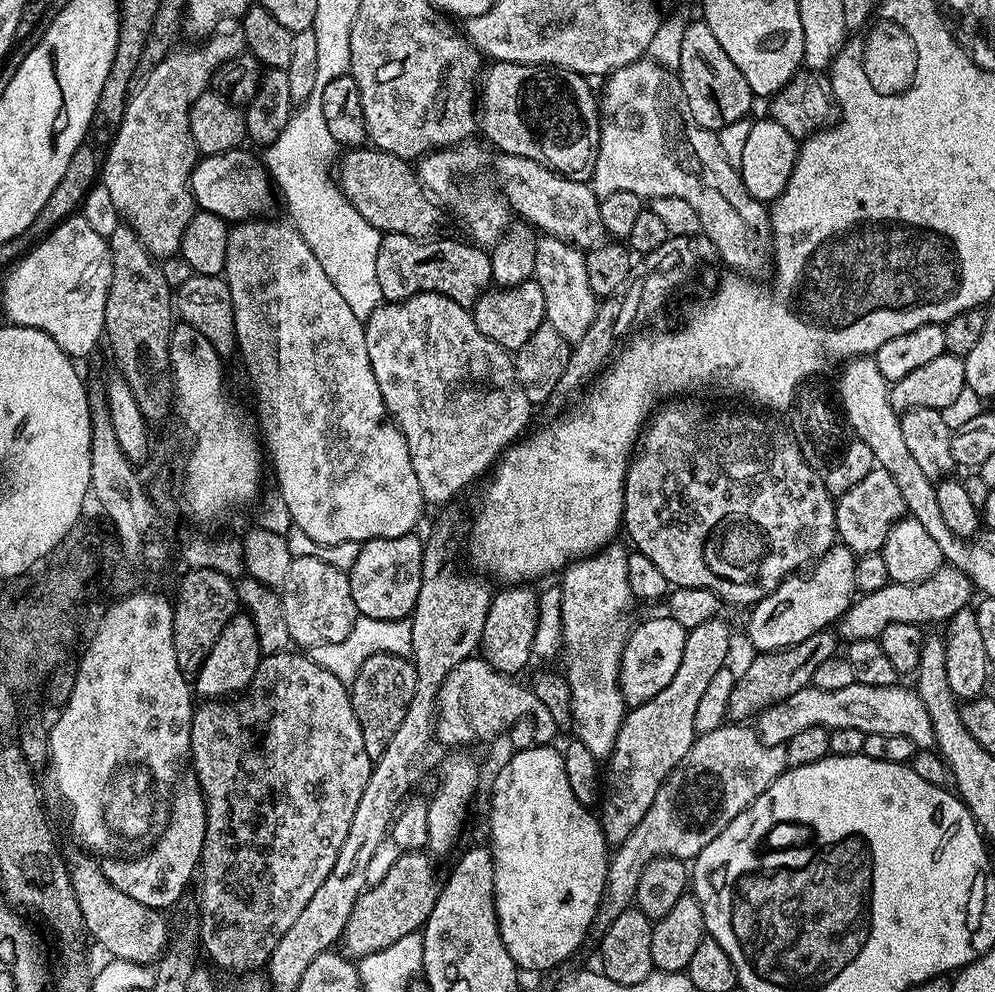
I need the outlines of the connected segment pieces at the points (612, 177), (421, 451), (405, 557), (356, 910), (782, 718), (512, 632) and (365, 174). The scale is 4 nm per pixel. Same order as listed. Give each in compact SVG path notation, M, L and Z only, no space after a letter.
M641 58L608 73L603 84L604 93L600 92L598 96L602 123L598 128L590 177L590 187L597 197L603 198L618 190L630 190L630 194L638 194L642 198L686 198L694 214L698 214L700 232L708 237L715 255L720 255L732 267L729 269L733 273L756 274L752 272L762 271L764 259L770 256L769 209L746 190L737 165L726 162L719 135L713 129L703 128L694 122L677 73L651 58Z
M419 292L405 300L381 303L366 321L364 333L366 334L366 354L370 354L370 366L374 370L374 378L378 378L378 390L382 390L387 415L406 438L406 446L410 450L410 462L414 466L414 474L418 474L420 493L429 505L444 504L447 500L454 499L467 484L472 483L480 475L483 477L509 444L525 435L524 427L527 426L528 419L534 412L534 406L520 388L513 357L502 346L498 346L498 342L486 338L486 334L478 330L478 326L472 321L472 313L469 309L463 308L461 304L437 292Z
M416 534L364 541L358 550L358 558L354 558L354 566L347 569L350 598L354 598L357 613L366 618L378 618L379 620L408 620L418 602L418 590L422 586L423 553L424 540L416 537Z
M424 850L399 853L394 866L386 870L382 879L365 888L362 895L354 902L354 908L350 910L344 932L341 933L338 941L343 955L349 958L359 958L366 954L374 954L378 950L386 950L386 946L394 946L398 938L406 938L406 934L414 934L423 929L424 923L430 918L430 910L434 910L436 905L438 891L438 880L436 884L436 872L432 869L432 863L434 863L433 857Z
M853 683L840 690L822 690L809 686L790 694L790 698L765 708L755 717L754 728L764 744L783 746L790 738L794 738L794 734L802 734L811 728L837 728L862 730L865 736L904 735L917 749L931 749L936 739L930 714L926 714L926 706L922 706L922 698L915 690L900 687L899 683L890 686Z
M504 586L493 595L490 602L490 610L486 614L486 626L482 626L482 638L480 639L479 655L494 670L498 670L503 676L515 677L527 666L528 660L533 659L532 647L534 646L534 630L538 618L538 592L532 586Z
M375 146L353 147L344 153L338 164L338 183L344 197L352 203L354 210L358 210L358 214L362 214L362 218L366 218L366 222L370 222L370 226L377 228L381 234L397 232L407 236L432 238L439 233L436 231L440 228L441 205L425 192L419 176L416 175L415 167L409 161L389 152L381 152Z

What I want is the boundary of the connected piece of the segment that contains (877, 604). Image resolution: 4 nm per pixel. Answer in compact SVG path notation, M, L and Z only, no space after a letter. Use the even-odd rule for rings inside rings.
M941 566L930 574L922 582L913 584L889 583L882 586L882 590L863 593L859 598L853 599L851 606L845 610L838 621L838 636L841 641L875 640L879 638L883 630L891 623L906 622L919 626L926 624L939 625L946 622L961 608L969 607L972 594L974 595L973 583L966 573L951 566Z

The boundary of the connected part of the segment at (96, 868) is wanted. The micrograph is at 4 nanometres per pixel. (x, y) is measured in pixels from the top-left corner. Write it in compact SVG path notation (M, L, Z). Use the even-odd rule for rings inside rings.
M88 854L80 855L84 856L76 856L70 860L68 877L82 910L87 935L93 936L109 952L109 957L155 965L170 944L170 927L164 921L165 913L150 906L142 906L142 902L134 902L134 898L122 894L106 878L99 859Z

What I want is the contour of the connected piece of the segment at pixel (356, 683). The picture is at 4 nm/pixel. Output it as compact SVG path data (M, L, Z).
M374 654L362 662L362 670L358 670L350 685L350 695L358 726L362 726L366 754L370 754L372 761L382 755L390 738L394 738L394 730L402 726L402 718L406 718L406 710L410 706L410 698L414 698L415 689L416 668L409 657Z

